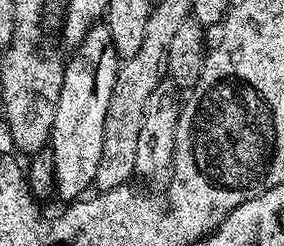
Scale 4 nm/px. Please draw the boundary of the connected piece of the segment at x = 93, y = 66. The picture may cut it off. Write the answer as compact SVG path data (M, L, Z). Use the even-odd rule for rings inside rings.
M102 23L88 31L73 55L72 62L70 59L65 64L62 93L50 140L56 191L65 201L77 200L95 182L105 143L105 121L120 64L113 35Z

